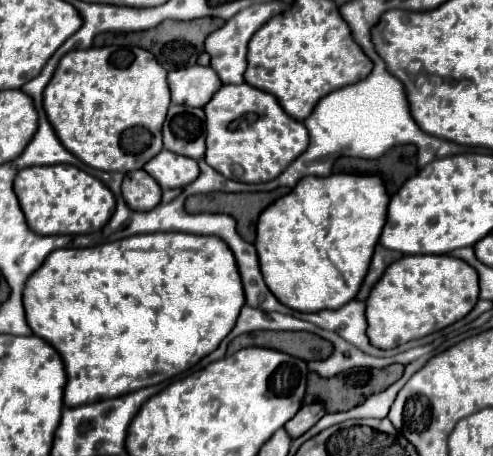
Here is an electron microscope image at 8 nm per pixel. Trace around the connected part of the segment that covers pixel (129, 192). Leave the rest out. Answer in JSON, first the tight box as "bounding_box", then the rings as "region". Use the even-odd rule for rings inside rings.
{"bounding_box":[123,170,161,210],"region":[[[145,170],[129,172],[123,180],[123,198],[131,210],[153,210],[161,202],[161,188]]]}

